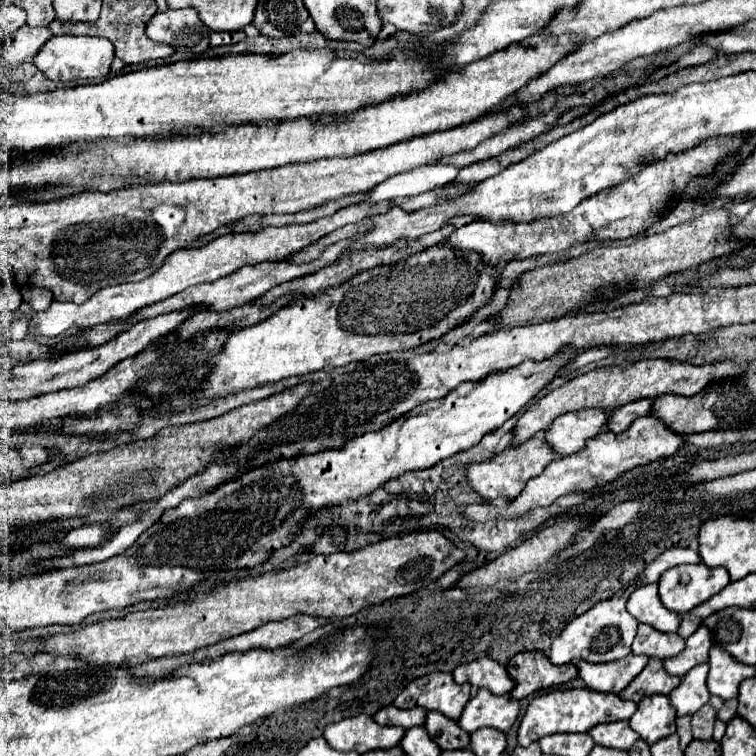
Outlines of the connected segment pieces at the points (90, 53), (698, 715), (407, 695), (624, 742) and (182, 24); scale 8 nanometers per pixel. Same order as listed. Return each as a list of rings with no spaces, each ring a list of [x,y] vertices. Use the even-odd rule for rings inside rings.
[[[62,35],[52,37],[34,57],[34,65],[52,81],[78,81],[78,79],[100,79],[110,73],[114,59],[114,47],[104,37],[92,35]]]
[[[710,703],[702,705],[694,715],[692,715],[692,733],[694,739],[712,739],[712,729],[716,721],[716,711]]]
[[[432,673],[414,679],[396,697],[398,709],[424,707],[428,711],[440,711],[446,717],[458,721],[464,705],[470,701],[470,685],[458,685],[452,673]]]
[[[628,721],[596,725],[588,733],[592,735],[594,743],[604,747],[614,747],[614,749],[630,749],[636,743],[636,739],[640,739],[640,735],[630,729]]]
[[[190,7],[156,13],[146,23],[144,33],[152,41],[160,41],[174,49],[192,51],[192,53],[206,51],[210,43],[208,27],[200,23],[200,17]]]

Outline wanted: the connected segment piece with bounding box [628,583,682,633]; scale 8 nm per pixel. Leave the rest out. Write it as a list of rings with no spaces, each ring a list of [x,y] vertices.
[[[642,585],[628,599],[628,613],[634,615],[640,623],[648,623],[658,631],[676,633],[680,625],[680,615],[662,605],[658,597],[658,585]]]

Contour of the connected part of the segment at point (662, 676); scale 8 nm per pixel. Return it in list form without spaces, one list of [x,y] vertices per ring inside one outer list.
[[[654,657],[648,661],[644,671],[620,693],[620,697],[638,703],[642,697],[648,697],[648,695],[656,695],[656,693],[668,695],[676,685],[680,685],[680,681],[682,681],[680,677],[668,675],[662,667],[662,661]]]

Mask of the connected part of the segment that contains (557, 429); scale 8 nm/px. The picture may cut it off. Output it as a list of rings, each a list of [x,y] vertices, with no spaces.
[[[580,409],[556,417],[544,431],[544,439],[556,455],[572,455],[584,447],[584,443],[600,433],[608,421],[608,413],[600,409]]]

